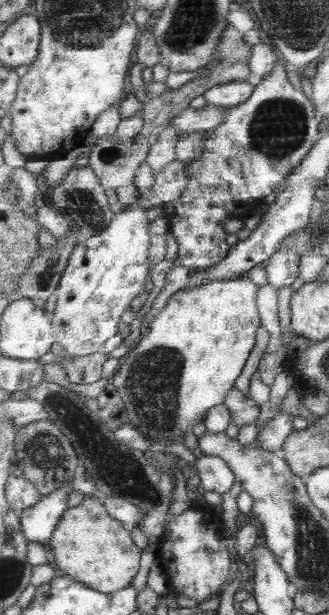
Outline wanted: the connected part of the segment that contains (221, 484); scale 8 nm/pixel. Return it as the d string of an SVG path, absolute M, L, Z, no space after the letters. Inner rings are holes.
M202 453L194 464L201 485L208 491L224 495L238 482L237 475L230 469L229 463L220 456Z

